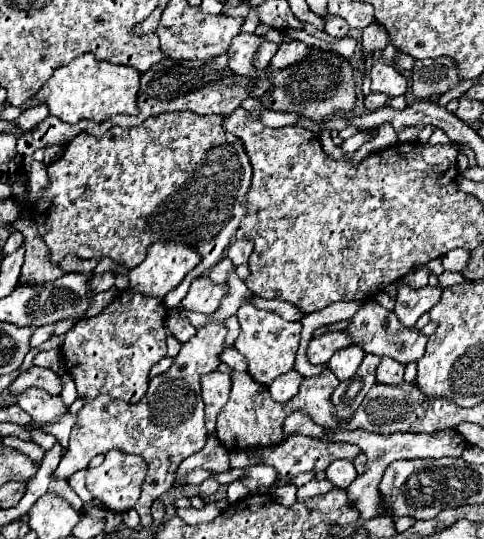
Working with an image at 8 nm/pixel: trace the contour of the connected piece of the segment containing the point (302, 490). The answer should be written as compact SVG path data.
M311 480L303 486L299 486L297 500L305 500L305 498L311 498L311 496L317 496L317 494L325 494L331 488L333 488L333 484L329 484L329 480Z

